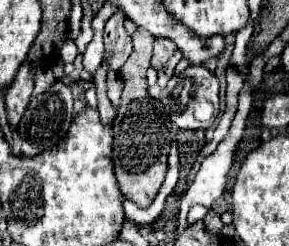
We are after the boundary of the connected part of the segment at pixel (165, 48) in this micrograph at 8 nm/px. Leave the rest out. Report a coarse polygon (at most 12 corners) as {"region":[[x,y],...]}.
{"region":[[158,37],[154,41],[152,67],[162,69],[176,53],[170,39]]}

